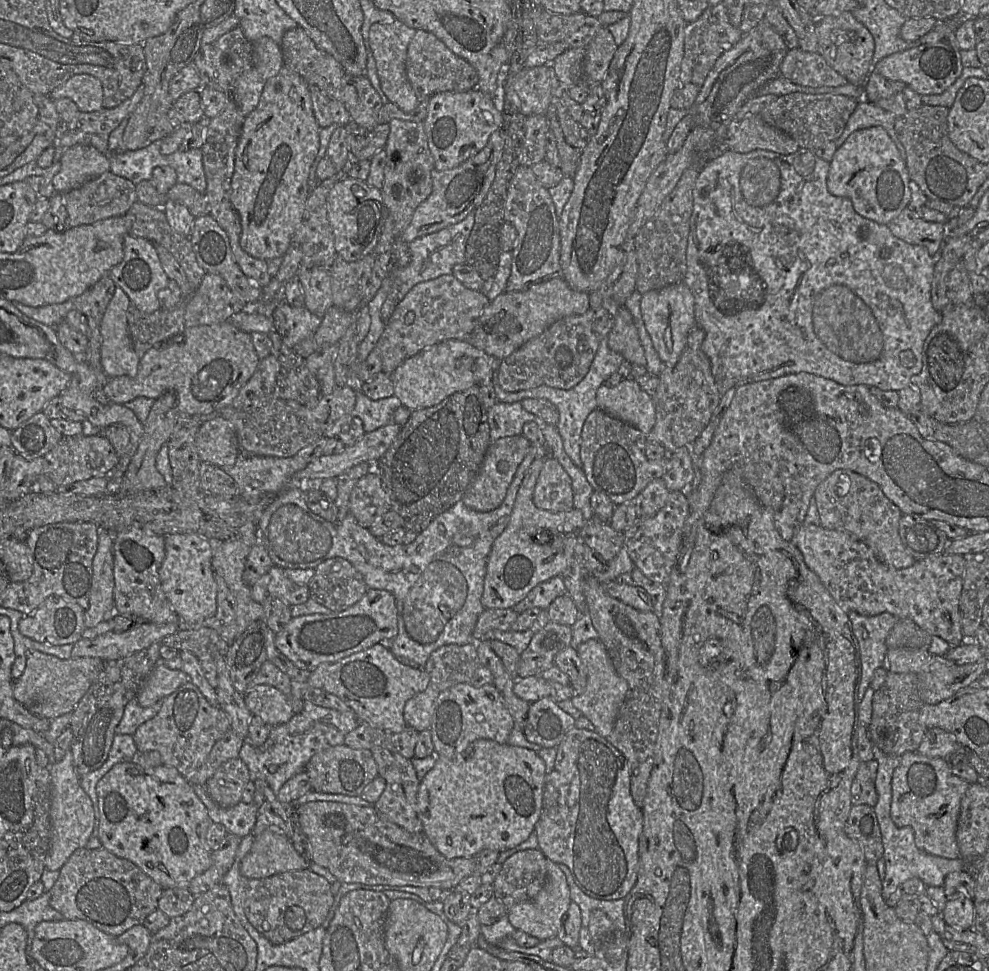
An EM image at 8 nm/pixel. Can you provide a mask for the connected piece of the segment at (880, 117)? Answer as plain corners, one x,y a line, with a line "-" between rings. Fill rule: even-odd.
865,98
859,103
850,115
842,134
836,139
836,148
840,147
853,132
873,126
883,127
892,140
896,143
902,158
905,160
905,150
895,131
896,116
878,105
867,101

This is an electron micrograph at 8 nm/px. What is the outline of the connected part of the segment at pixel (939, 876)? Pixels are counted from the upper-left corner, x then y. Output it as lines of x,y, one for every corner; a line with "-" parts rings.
873,745
874,759
878,762
875,788
878,794
877,804
873,807
877,816
882,835
884,847
883,858
885,861
885,878
882,881
882,896
886,901
891,894
897,890
904,882
912,878
919,878
924,884
929,886
943,887
945,877
955,871
965,871
967,863
962,858
946,859
928,854
920,850
915,844
914,830
910,826
897,827
891,818
892,804
892,777
895,769
900,764
898,756
887,755
877,746

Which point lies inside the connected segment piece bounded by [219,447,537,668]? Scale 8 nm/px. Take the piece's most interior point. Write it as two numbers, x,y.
437,581

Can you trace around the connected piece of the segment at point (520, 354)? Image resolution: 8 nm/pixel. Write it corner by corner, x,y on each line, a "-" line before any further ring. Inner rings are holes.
604,300
598,309
589,308
584,314
557,320
542,334
500,361
498,384
506,392
529,390
542,385
572,389
588,373
600,342
608,337
613,328
619,309
616,301

